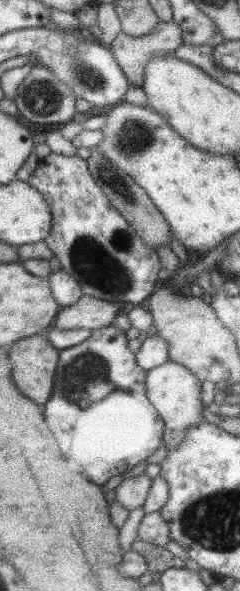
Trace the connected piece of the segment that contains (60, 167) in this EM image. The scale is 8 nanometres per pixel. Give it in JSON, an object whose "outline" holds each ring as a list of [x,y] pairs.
{"outline":[[[51,152],[49,156],[40,159],[28,184],[43,195],[53,217],[51,234],[47,236],[44,244],[60,260],[61,268],[79,281],[85,295],[115,304],[130,302],[133,305],[140,305],[151,296],[153,290],[156,289],[157,274],[161,270],[157,251],[147,246],[141,240],[141,236],[137,236],[137,232],[129,225],[127,219],[117,211],[117,208],[113,207],[113,204],[93,179],[86,160],[78,155],[68,156]]]}

